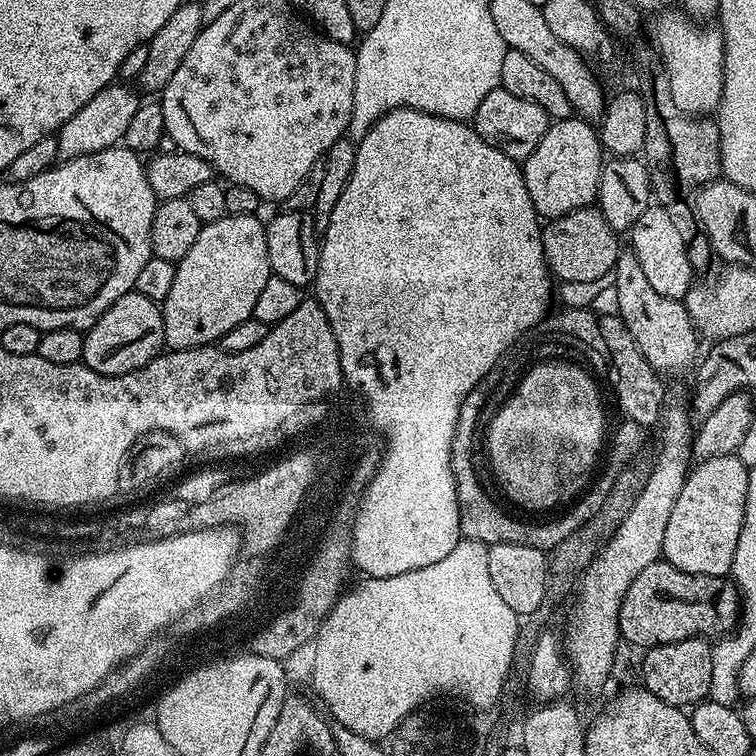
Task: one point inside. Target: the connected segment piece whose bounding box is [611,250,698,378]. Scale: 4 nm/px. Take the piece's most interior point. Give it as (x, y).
(662, 328)

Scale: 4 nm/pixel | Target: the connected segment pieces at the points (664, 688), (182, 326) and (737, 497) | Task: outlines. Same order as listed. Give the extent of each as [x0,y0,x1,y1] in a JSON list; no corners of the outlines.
[[639,636,713,710],[162,216,272,349],[663,454,749,576]]

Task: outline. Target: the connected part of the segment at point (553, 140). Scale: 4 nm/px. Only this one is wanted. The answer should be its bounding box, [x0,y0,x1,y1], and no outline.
[522,118,602,218]

